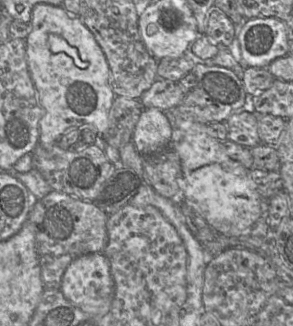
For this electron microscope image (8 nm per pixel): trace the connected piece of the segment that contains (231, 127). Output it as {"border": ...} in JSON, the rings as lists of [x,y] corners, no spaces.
{"border":[[[242,109],[234,112],[226,123],[228,140],[249,149],[260,143],[257,113]]]}

